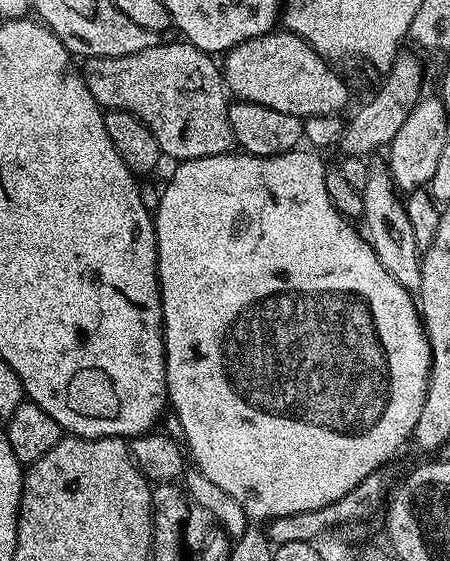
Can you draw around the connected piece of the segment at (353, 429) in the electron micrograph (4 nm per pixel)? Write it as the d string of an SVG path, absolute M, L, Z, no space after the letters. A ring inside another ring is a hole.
M297 147L291 153L274 155L273 157L255 157L243 151L233 151L222 155L206 155L202 159L190 159L181 161L175 166L176 170L172 173L172 178L168 181L168 186L164 189L164 194L160 197L156 209L154 205L154 224L156 227L156 278L160 281L160 306L164 316L164 362L166 363L166 383L168 384L168 399L170 409L176 412L176 417L180 420L180 429L184 432L182 436L183 444L187 452L194 460L195 468L199 469L210 483L222 487L230 499L238 499L242 511L246 511L249 522L267 523L281 517L282 515L294 515L298 511L314 511L318 507L326 507L346 491L354 491L362 479L371 473L379 473L385 468L384 464L395 455L396 449L400 449L404 444L409 444L414 427L418 423L418 415L422 415L422 403L426 399L428 390L428 373L432 369L432 344L428 342L428 334L424 332L422 316L413 294L386 267L378 261L378 255L374 253L368 242L364 240L361 230L356 229L349 218L336 210L330 195L326 191L326 183L319 185L318 175L314 172L314 161L304 157L303 148Z

